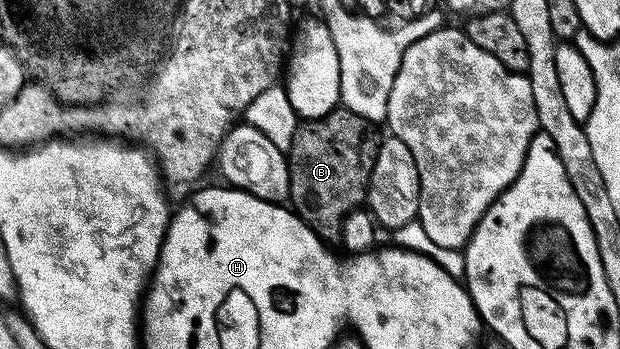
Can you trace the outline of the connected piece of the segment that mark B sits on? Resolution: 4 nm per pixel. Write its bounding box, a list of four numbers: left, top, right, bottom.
[286,106,380,241]

